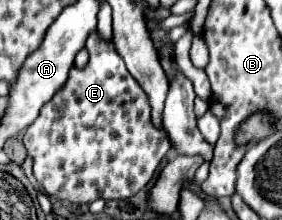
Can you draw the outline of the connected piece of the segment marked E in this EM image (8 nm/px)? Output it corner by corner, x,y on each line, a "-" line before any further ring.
97,31
87,37
85,49
89,51
89,61
83,69
73,67
69,71
67,83
53,95
49,103
41,107
39,117
27,127
23,145
33,159
33,175
45,189
49,197
69,203
93,203
95,199
127,199
139,193
155,175
159,163
171,149
165,131
157,129
151,121
149,95
133,81
131,73
125,69
113,43
103,41

